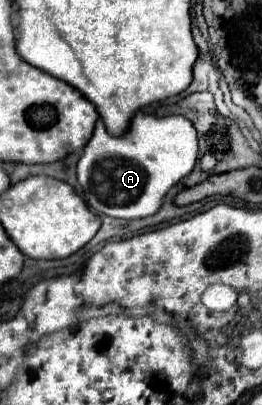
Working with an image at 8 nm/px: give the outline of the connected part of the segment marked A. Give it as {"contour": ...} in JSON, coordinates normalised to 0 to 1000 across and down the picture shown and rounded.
{"contour":[[[523,279],[500,299],[492,328],[462,338],[431,338],[401,323],[393,299],[378,294],[363,309],[363,328],[347,348],[324,358],[317,383],[294,402],[294,442],[317,467],[317,481],[347,516],[370,526],[447,536],[447,541],[546,541],[592,531],[645,467],[683,452],[706,432],[729,427],[729,417],[752,402],[752,323],[721,304],[721,294],[691,284],[645,284],[645,289],[584,289],[553,279]]]}

